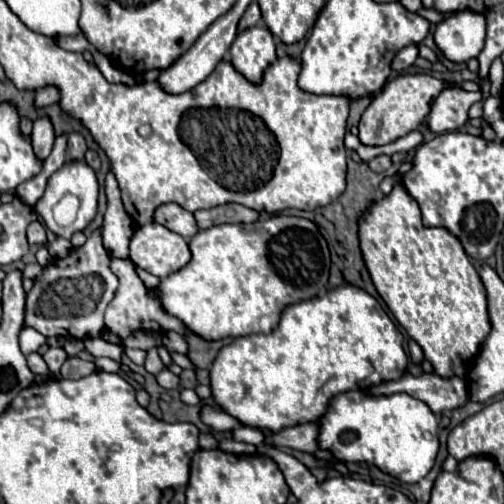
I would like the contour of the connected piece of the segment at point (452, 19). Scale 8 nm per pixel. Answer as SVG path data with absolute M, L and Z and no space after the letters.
M460 11L440 21L434 31L434 41L442 55L452 63L466 63L484 47L486 21L474 11Z

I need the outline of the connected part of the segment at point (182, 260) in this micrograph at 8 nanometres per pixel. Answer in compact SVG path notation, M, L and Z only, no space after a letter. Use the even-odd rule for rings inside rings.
M148 223L138 227L130 239L130 259L136 267L164 279L190 261L190 249L178 233L160 223Z

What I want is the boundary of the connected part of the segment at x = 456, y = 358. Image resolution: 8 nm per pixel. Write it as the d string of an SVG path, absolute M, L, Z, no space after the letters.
M396 185L392 193L370 205L370 213L360 219L360 249L376 285L376 291L396 317L396 321L408 331L408 335L422 347L424 359L434 367L434 373L450 377L466 377L484 337L490 333L486 291L484 285L466 257L460 241L446 229L430 229L422 225L418 203L406 193L402 185Z

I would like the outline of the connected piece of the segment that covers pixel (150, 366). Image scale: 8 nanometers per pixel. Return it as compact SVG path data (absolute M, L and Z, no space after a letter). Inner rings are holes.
M156 347L148 349L148 359L146 359L146 365L144 365L144 367L146 367L146 371L150 371L152 375L156 375L156 373L160 373L160 371L164 369L164 363L160 361Z

